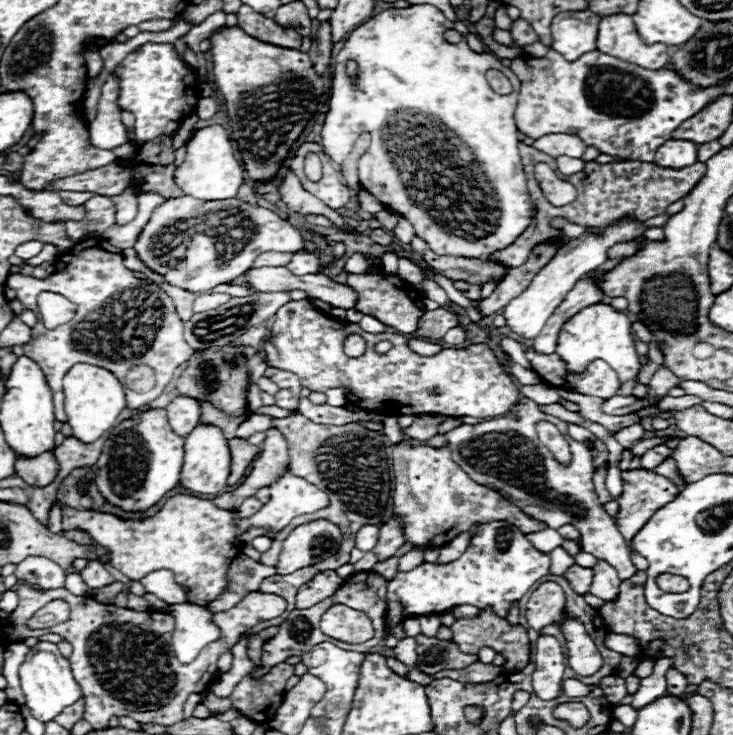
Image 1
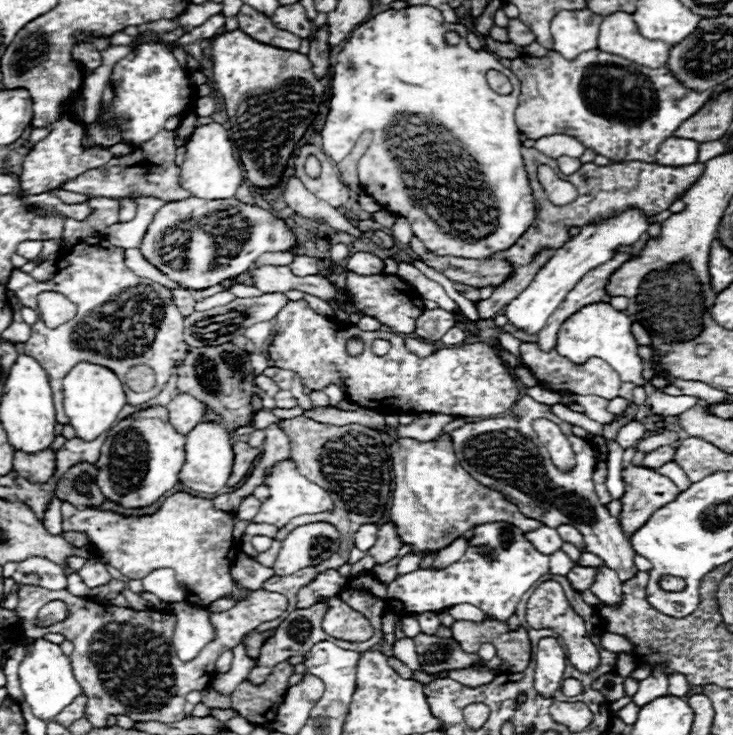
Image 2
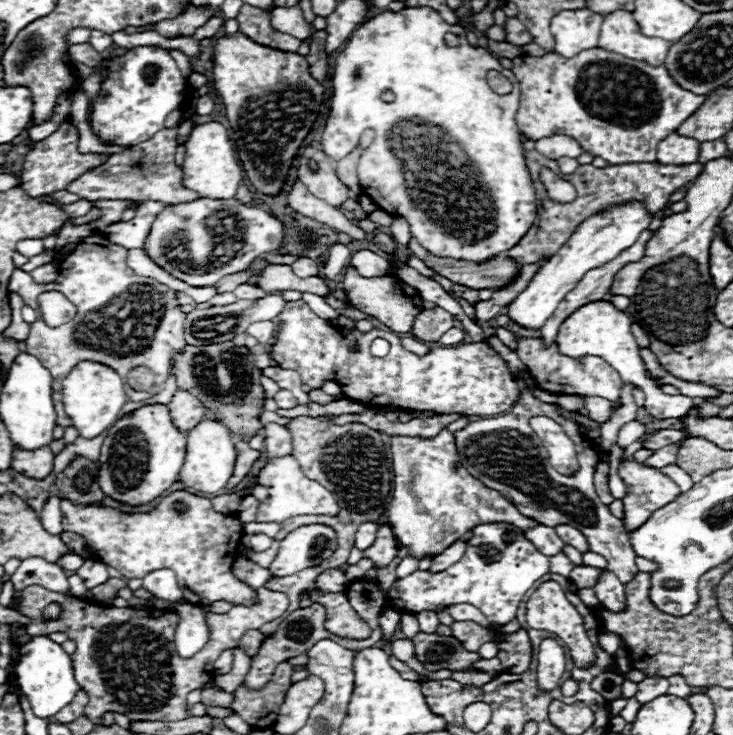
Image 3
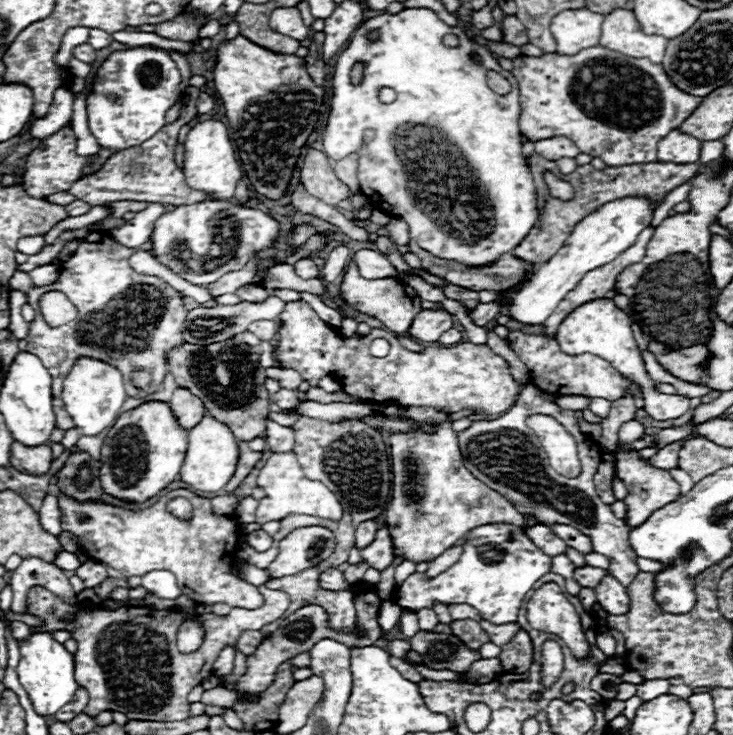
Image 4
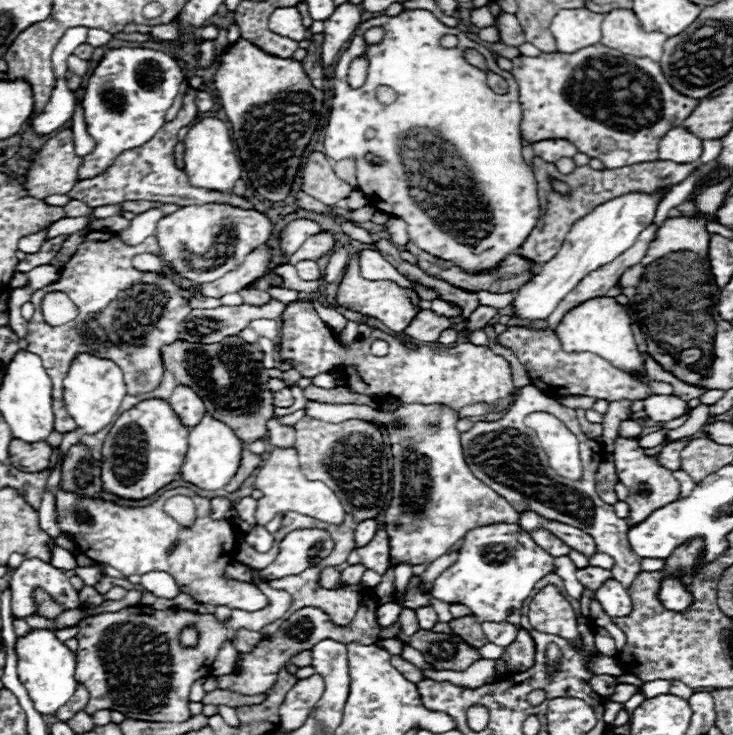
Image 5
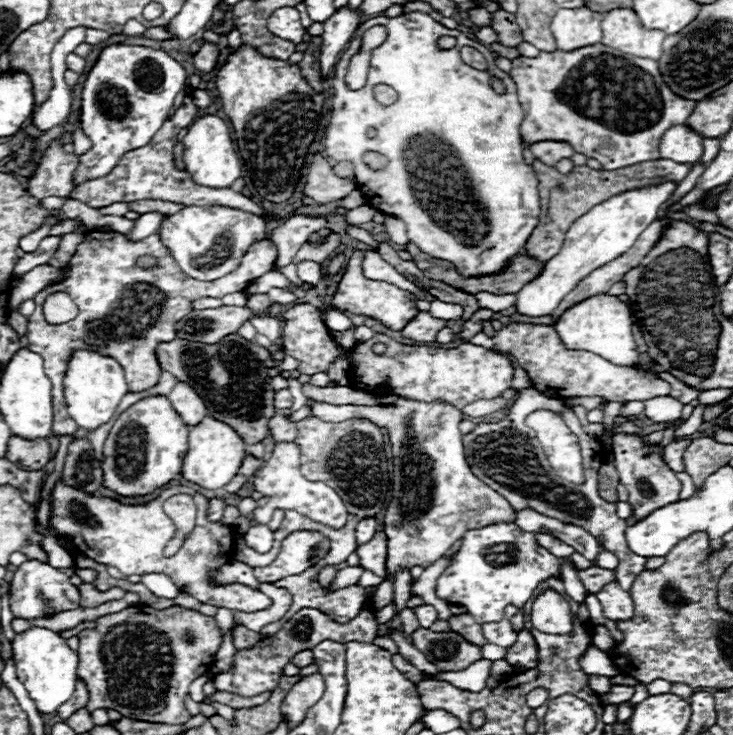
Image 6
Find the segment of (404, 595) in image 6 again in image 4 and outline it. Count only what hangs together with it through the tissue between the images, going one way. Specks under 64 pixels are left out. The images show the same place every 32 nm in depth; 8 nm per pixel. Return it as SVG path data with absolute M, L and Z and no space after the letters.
M402 560L396 566L396 582L404 582L404 578L408 578L412 572L416 572L416 562L412 560Z

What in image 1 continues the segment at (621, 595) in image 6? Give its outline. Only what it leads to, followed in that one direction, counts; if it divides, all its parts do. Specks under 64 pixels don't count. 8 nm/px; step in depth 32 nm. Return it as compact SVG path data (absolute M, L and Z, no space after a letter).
M602 558L592 570L594 570L594 578L592 578L590 592L602 600L612 600L618 594L618 586L620 586L620 578L616 570Z

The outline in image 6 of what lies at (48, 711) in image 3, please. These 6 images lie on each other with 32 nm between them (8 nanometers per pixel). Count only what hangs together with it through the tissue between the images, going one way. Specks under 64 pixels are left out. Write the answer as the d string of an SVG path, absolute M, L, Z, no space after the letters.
M28 628L26 632L16 634L12 642L12 652L16 660L16 674L20 682L26 686L40 714L56 712L58 706L62 706L74 694L78 656L56 632L46 628Z

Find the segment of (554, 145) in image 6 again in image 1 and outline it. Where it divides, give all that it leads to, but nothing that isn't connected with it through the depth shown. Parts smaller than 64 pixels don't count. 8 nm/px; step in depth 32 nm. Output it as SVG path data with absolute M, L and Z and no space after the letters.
M546 134L534 140L532 146L552 158L558 158L558 156L580 158L586 152L586 144L576 134Z

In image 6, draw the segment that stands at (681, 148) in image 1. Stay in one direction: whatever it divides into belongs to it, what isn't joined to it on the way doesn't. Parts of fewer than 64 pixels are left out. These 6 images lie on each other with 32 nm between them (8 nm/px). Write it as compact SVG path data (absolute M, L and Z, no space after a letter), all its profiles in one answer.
M672 126L672 130L664 132L660 140L660 158L674 160L678 164L692 164L698 162L702 156L702 138L692 134L688 126Z

